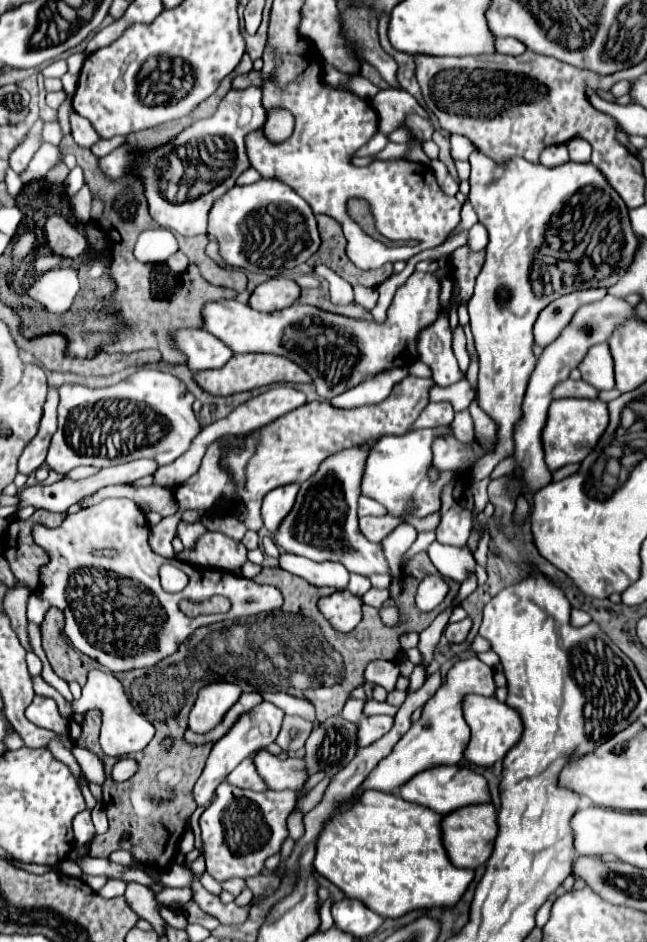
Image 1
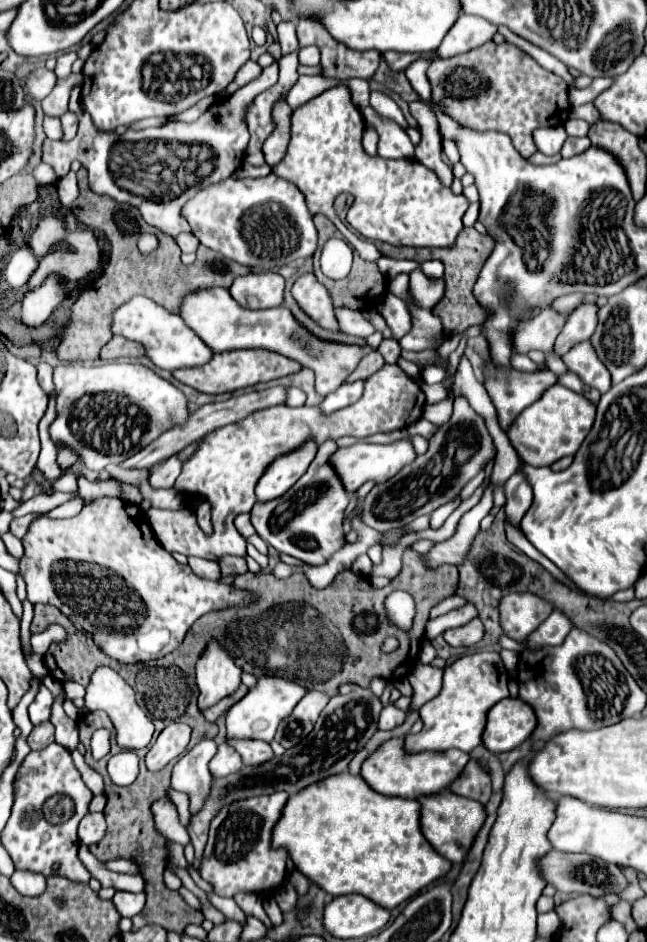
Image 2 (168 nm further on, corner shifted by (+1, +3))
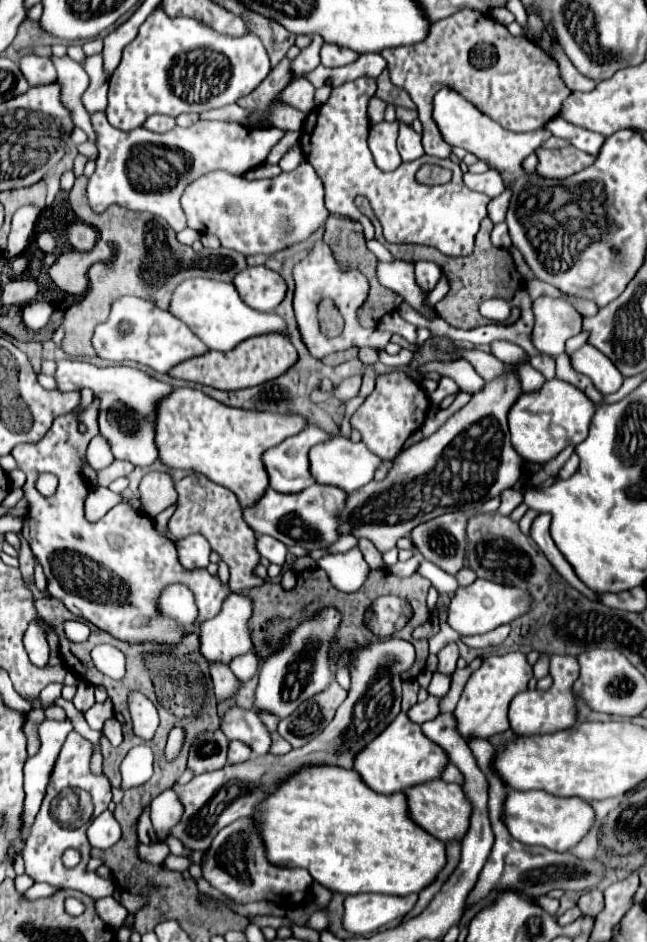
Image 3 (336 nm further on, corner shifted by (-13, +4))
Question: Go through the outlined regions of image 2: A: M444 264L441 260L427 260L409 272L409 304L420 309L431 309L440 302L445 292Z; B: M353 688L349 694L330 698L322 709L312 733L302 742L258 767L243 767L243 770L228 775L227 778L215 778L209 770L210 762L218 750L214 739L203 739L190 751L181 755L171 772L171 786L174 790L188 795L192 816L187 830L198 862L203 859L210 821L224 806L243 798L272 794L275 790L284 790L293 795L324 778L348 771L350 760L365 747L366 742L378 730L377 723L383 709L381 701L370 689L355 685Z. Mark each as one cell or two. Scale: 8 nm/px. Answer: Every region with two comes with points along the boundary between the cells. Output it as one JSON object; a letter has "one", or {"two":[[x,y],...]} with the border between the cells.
{"A":{"two":[[421,267],[429,277],[442,277]]},"B":{"two":[[215,778],[203,805],[192,815]]}}

